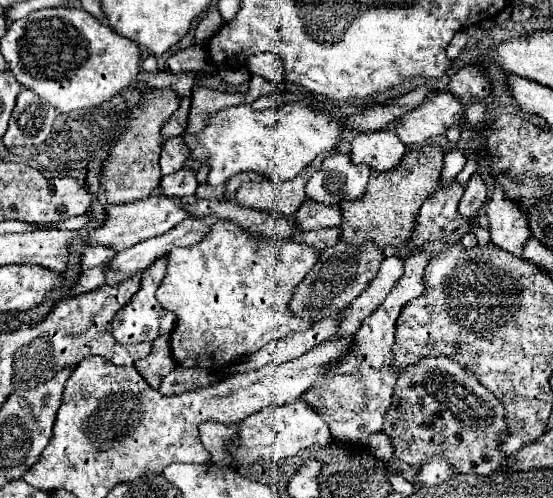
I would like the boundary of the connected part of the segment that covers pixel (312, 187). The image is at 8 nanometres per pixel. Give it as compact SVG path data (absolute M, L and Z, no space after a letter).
M330 154L306 184L306 196L320 204L358 200L368 186L370 168L356 166L346 154Z

